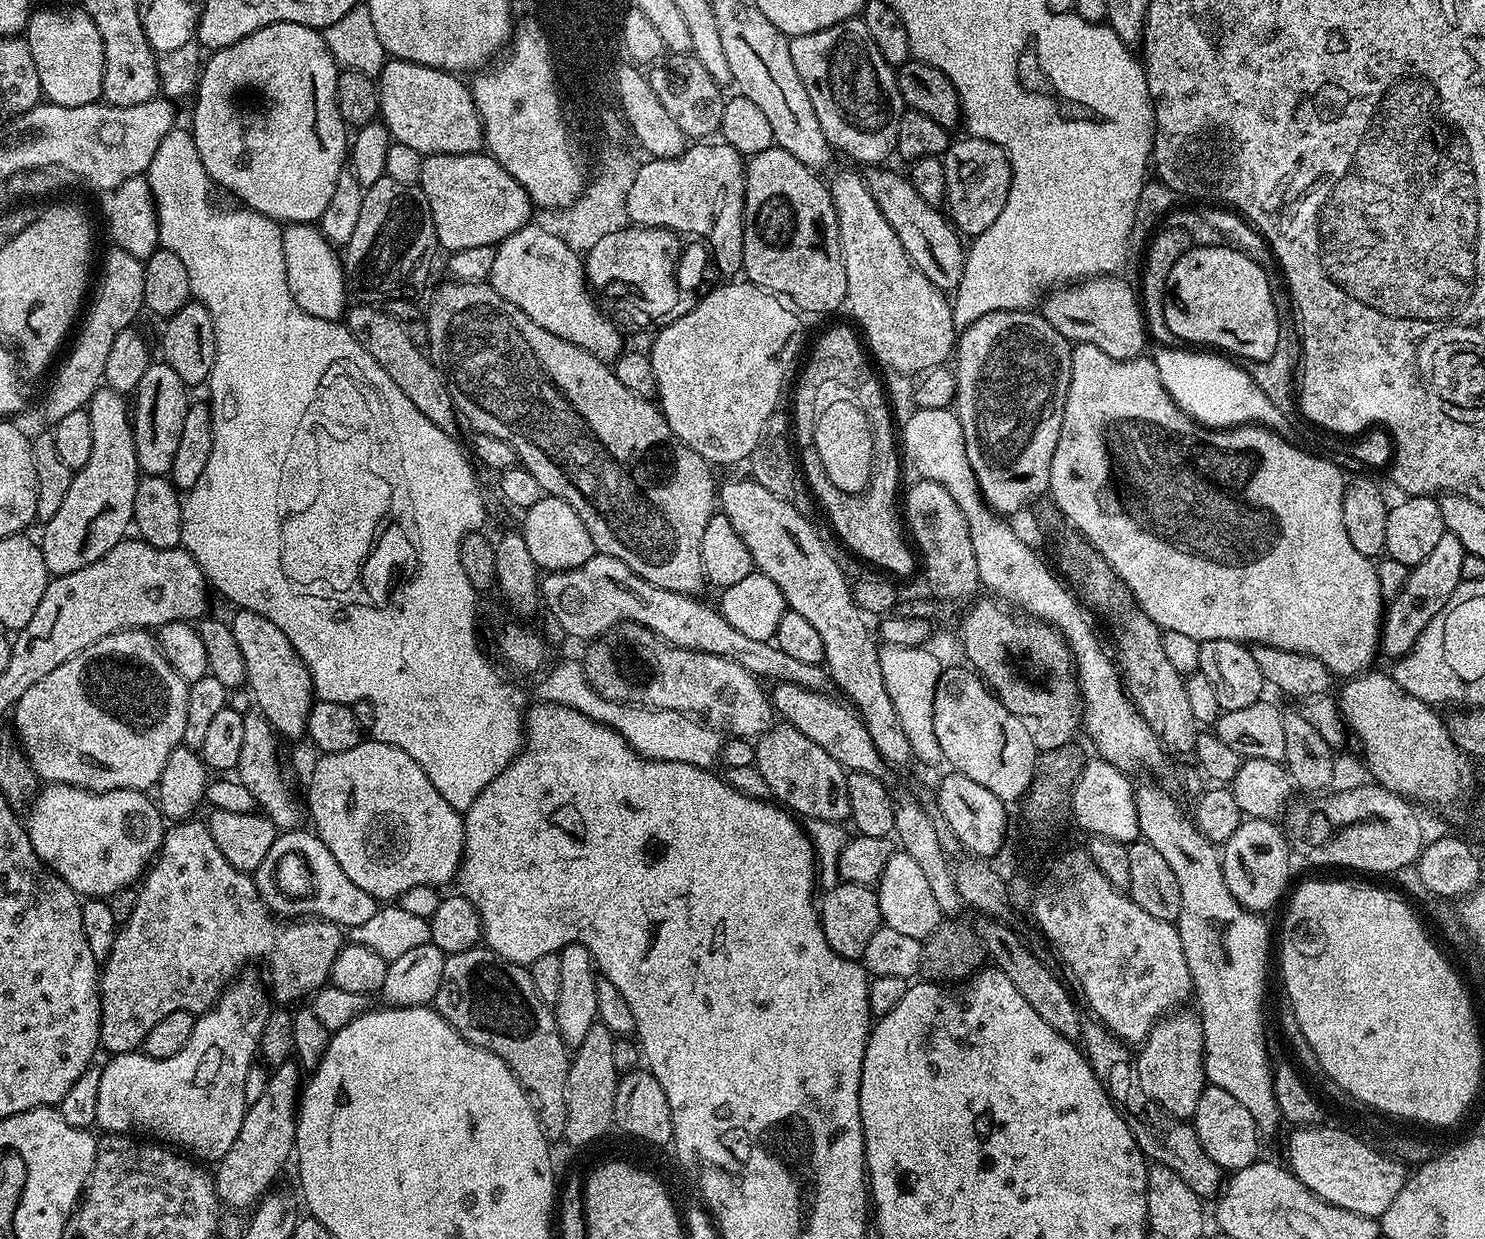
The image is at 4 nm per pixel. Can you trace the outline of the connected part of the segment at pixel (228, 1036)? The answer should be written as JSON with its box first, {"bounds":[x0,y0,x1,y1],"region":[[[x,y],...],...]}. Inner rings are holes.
{"bounds":[96,979,270,1162],"region":[[[244,979],[233,980],[212,1008],[196,1016],[190,1042],[186,1042],[186,1046],[182,1046],[178,1054],[159,1060],[144,1055],[140,1050],[121,1052],[113,1055],[109,1064],[103,1065],[102,1083],[98,1085],[96,1124],[104,1127],[105,1133],[147,1134],[165,1145],[175,1146],[189,1153],[197,1152],[201,1161],[218,1162],[230,1150],[230,1146],[234,1146],[234,1138],[238,1138],[238,1130],[242,1130],[242,1118],[246,1111],[246,1074],[253,1071],[252,1059],[257,1059],[260,1035],[267,1026],[270,1011],[270,996],[265,985],[260,985],[256,980]]]}

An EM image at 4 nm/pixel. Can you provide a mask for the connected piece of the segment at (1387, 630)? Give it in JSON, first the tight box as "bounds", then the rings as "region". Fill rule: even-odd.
{"bounds":[1380,531,1465,658],"region":[[[1444,531],[1442,538],[1434,546],[1434,550],[1428,557],[1422,558],[1422,562],[1411,569],[1404,588],[1398,595],[1389,599],[1382,621],[1382,635],[1380,648],[1391,658],[1399,658],[1408,655],[1416,639],[1426,630],[1426,626],[1438,613],[1450,602],[1454,590],[1464,579],[1465,550],[1462,542],[1454,538],[1454,534]]]}

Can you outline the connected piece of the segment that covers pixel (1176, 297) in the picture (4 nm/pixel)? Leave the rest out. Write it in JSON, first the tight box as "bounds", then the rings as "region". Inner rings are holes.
{"bounds":[1164,244,1276,356],"region":[[[1199,244],[1182,254],[1169,274],[1164,295],[1166,326],[1170,326],[1177,341],[1192,338],[1192,346],[1207,346],[1212,350],[1228,346],[1228,354],[1237,351],[1244,352],[1247,356],[1268,356],[1276,343],[1273,281],[1247,251],[1239,252],[1238,249],[1227,248],[1224,244]]]}

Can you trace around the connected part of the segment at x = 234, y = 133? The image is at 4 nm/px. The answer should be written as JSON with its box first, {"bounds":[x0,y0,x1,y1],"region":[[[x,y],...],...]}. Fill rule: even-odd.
{"bounds":[190,22,350,224],"region":[[[278,22],[262,30],[254,30],[254,34],[230,46],[215,49],[209,56],[212,57],[209,60],[207,57],[203,61],[200,70],[200,82],[194,93],[196,105],[192,108],[192,125],[190,125],[194,146],[198,150],[198,158],[202,158],[202,166],[206,170],[209,181],[213,185],[221,184],[226,191],[233,192],[244,203],[241,205],[245,209],[269,216],[271,220],[288,224],[312,224],[319,221],[322,210],[330,206],[330,197],[334,194],[334,182],[338,182],[338,174],[345,171],[346,157],[350,152],[350,132],[340,116],[336,101],[338,65],[330,54],[323,35],[317,29],[307,28],[301,24]]]}

